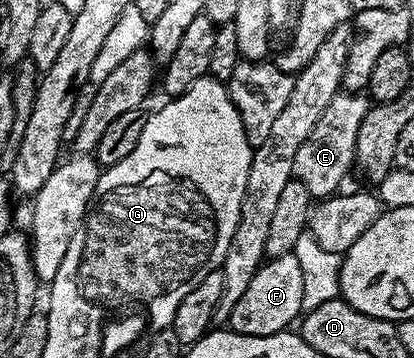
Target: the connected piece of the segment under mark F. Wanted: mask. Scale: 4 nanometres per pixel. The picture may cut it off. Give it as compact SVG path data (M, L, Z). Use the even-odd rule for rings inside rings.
M290 253L276 258L267 258L253 276L253 280L249 280L249 288L245 288L241 300L237 300L226 325L233 332L245 336L279 334L292 325L291 321L294 323L304 313L303 295L304 277L301 274L300 261L297 260L297 256Z

